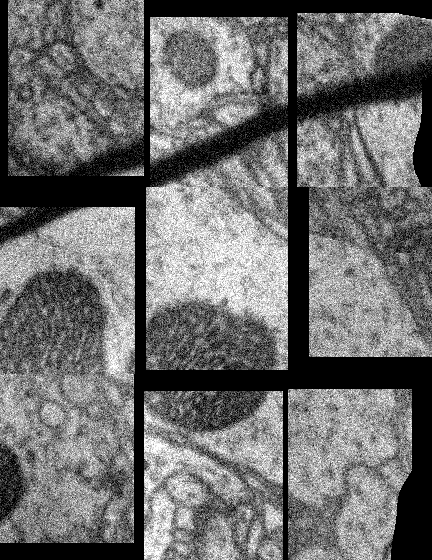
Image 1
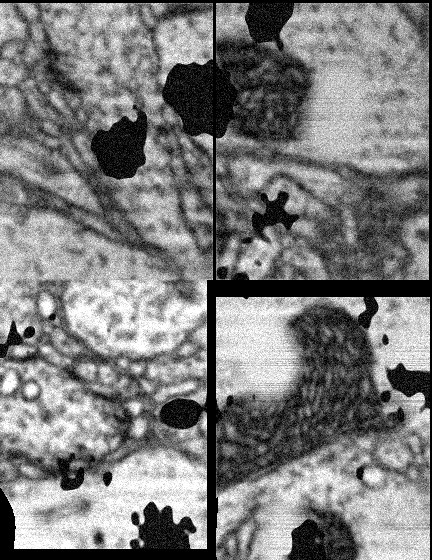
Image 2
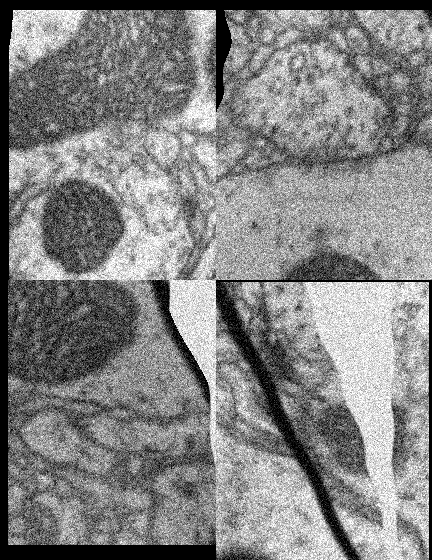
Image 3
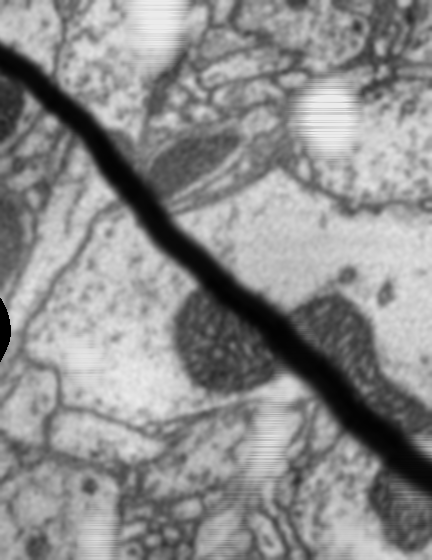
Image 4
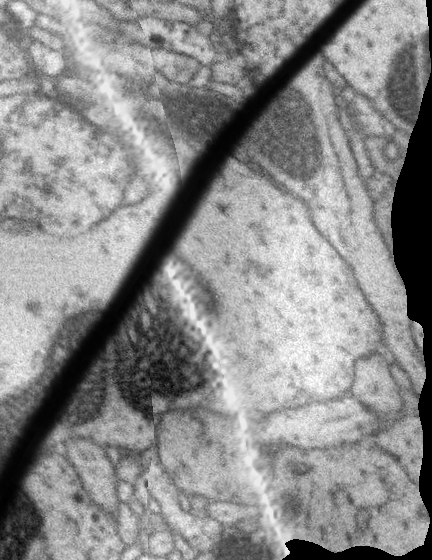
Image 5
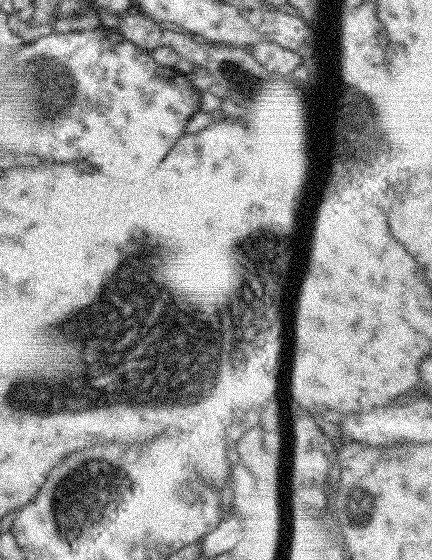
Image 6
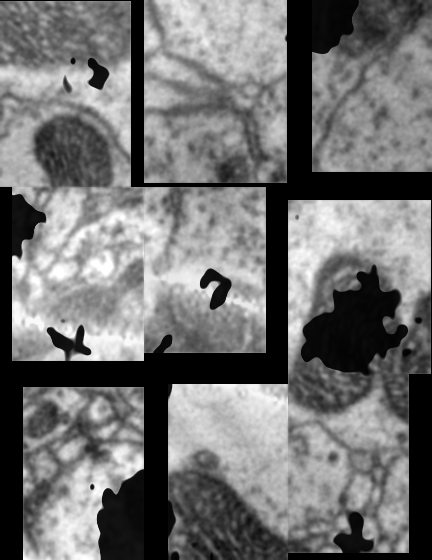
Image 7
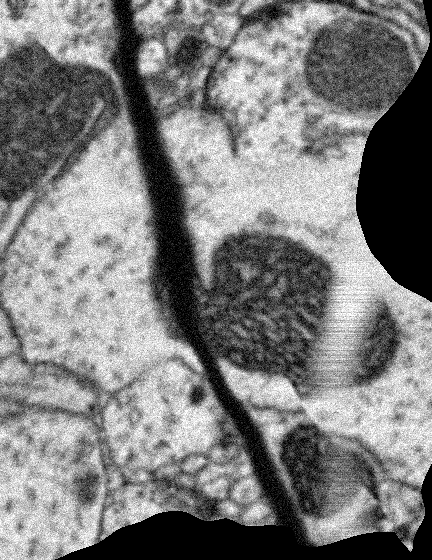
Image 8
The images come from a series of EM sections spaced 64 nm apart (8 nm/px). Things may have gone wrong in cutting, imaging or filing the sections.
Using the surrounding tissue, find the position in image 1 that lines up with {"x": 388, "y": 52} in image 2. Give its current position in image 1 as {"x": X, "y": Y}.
{"x": 373, "y": 329}

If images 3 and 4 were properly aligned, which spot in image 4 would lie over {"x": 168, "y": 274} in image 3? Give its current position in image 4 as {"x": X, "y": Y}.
{"x": 314, "y": 545}

